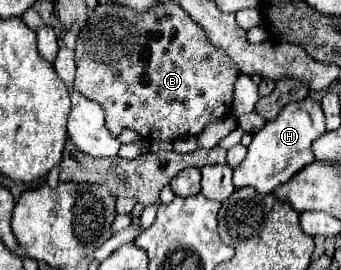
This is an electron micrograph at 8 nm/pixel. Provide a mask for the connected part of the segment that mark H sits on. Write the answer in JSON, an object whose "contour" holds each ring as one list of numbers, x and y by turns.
{"contour":[[304,98,300,102,286,104,272,122,266,122,266,126,254,134,244,162,234,168,234,186,252,186,260,194,270,194,276,186,288,182,298,170,314,162,312,142,324,132,324,112,316,100]]}

